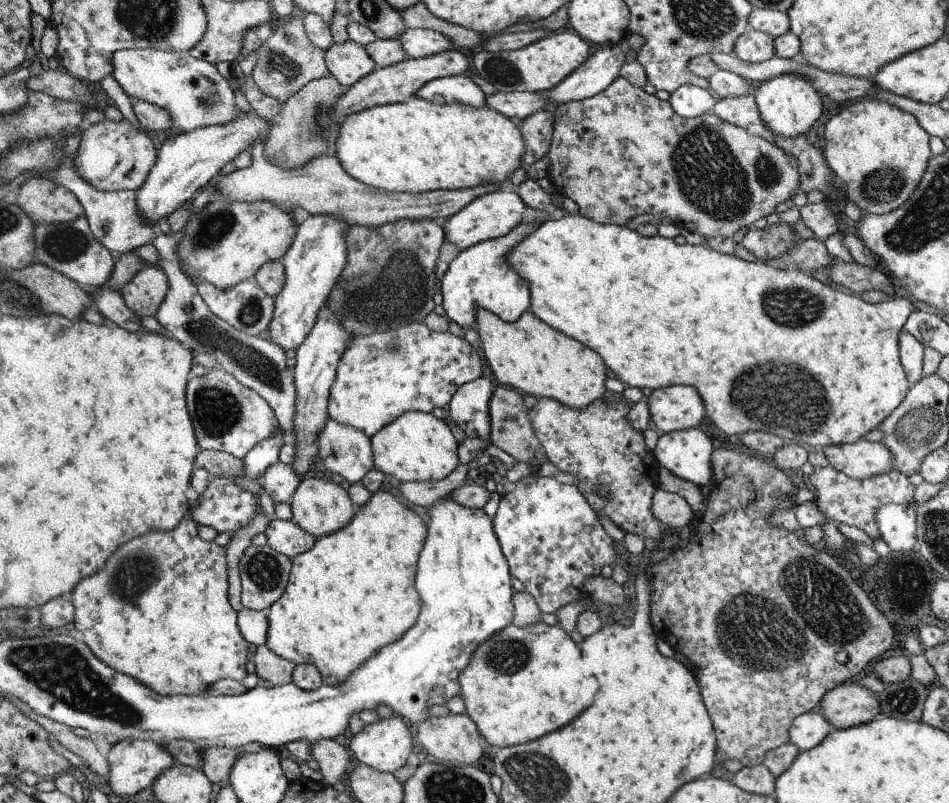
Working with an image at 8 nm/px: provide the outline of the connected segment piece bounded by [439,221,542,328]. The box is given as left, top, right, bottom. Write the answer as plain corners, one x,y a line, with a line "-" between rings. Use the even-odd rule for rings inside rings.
525,222
515,226
506,236
487,240
462,251
450,264
439,282
443,308
450,319
462,328
473,328
476,309
491,310
497,317
516,322
530,308
529,284
509,265
505,257
529,234
538,230
541,222

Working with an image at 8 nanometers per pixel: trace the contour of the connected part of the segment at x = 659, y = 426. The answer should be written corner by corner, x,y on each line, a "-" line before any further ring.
692,386
654,389
645,399
652,425
661,434
698,427
705,416
703,400

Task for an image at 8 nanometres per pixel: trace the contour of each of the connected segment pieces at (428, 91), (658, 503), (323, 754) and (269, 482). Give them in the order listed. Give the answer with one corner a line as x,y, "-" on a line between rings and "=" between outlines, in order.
465,75
432,79
421,86
414,97
437,105
462,103
474,108
486,105
485,95
480,87
=
658,488
652,503
653,514
667,528
682,528
694,518
692,507
680,495
=
324,739
313,742
311,744
311,756
316,759
320,765
322,776
324,776
324,784
334,785
338,780
346,780
348,772
351,770
353,763
350,761
350,754
346,752
346,748
334,739
=
275,462
263,474
263,487
276,502
290,502
301,478
294,472
292,465

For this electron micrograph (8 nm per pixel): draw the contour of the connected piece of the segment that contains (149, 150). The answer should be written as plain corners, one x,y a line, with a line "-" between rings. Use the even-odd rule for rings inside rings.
105,120
99,124
86,124
74,159
78,176
99,191
138,190
155,166
156,148
152,140
129,121

